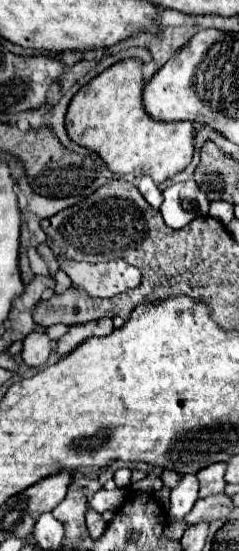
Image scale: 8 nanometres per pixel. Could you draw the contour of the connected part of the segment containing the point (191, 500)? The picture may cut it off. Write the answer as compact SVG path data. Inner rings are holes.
M182 475L180 483L170 493L170 515L174 519L182 519L188 515L198 499L198 477Z

